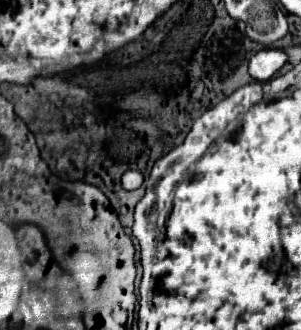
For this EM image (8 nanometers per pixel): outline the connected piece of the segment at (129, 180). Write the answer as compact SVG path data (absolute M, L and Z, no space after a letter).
M126 170L122 176L122 186L126 190L136 190L142 186L142 182L144 182L144 174L140 170Z

